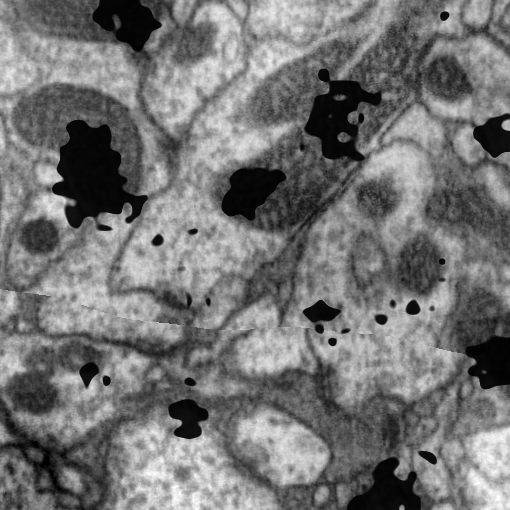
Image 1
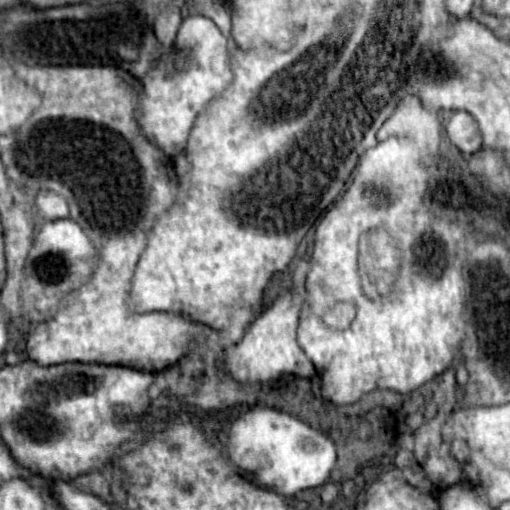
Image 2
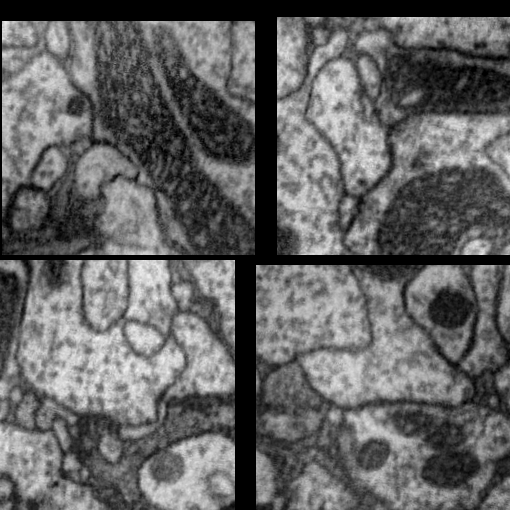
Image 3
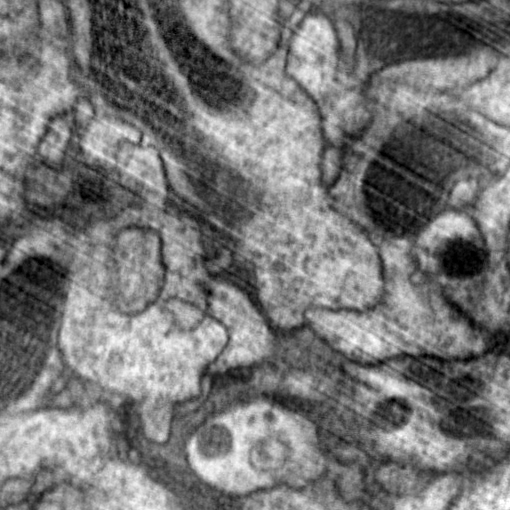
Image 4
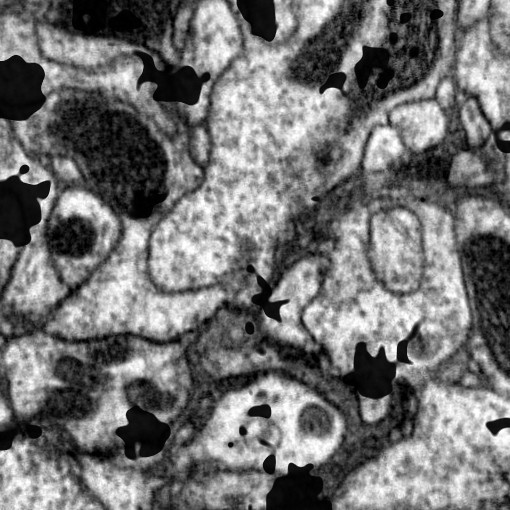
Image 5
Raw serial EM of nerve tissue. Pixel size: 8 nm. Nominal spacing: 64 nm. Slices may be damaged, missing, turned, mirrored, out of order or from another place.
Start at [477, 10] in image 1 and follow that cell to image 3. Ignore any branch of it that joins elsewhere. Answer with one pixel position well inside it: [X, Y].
[56, 33]

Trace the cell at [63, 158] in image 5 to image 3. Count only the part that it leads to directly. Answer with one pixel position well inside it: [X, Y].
[476, 250]

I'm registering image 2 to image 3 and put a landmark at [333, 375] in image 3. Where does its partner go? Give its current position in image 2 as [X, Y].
[168, 339]

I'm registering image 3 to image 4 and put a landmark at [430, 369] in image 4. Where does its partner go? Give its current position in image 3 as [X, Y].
[408, 415]

